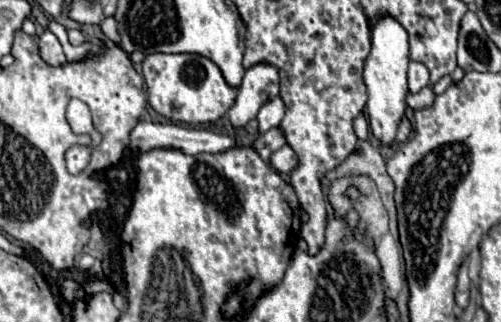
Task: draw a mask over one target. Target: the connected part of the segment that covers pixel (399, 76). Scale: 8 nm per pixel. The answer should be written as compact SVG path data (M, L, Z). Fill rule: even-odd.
M383 16L371 26L371 54L365 60L365 84L367 84L367 116L373 136L387 148L393 146L399 122L407 110L407 66L409 66L409 42L407 32L391 16Z

